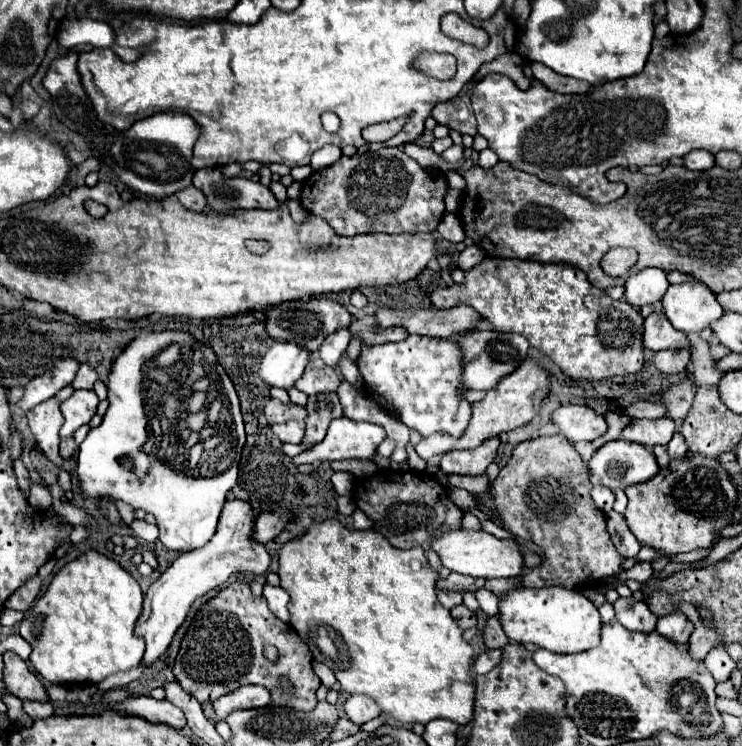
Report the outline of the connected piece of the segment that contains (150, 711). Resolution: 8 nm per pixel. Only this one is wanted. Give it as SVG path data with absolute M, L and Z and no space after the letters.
M152 696L130 698L130 700L124 700L120 704L114 704L112 708L120 714L146 718L152 724L168 724L176 730L180 730L186 724L186 718L184 718L180 708L170 704L168 700L154 700Z

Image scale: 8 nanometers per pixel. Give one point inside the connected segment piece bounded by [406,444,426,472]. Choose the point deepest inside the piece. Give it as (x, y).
(415, 462)

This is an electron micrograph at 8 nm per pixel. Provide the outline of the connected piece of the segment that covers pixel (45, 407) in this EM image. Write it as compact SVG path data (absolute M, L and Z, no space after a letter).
M50 398L40 406L34 406L34 410L28 412L28 426L42 452L52 458L52 462L60 462L58 430L62 426L62 412L58 400Z

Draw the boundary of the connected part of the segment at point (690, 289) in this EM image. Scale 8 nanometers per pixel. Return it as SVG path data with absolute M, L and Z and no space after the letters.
M696 280L668 286L662 298L662 306L672 326L686 334L698 334L704 328L710 328L710 324L724 314L716 296Z

